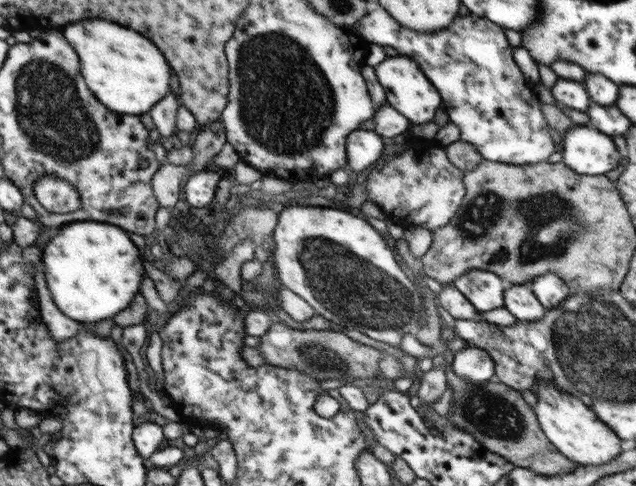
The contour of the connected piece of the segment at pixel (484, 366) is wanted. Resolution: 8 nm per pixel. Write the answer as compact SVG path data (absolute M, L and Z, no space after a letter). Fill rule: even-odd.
M471 346L454 354L451 367L458 378L464 378L466 382L474 384L494 381L495 361L484 349Z

